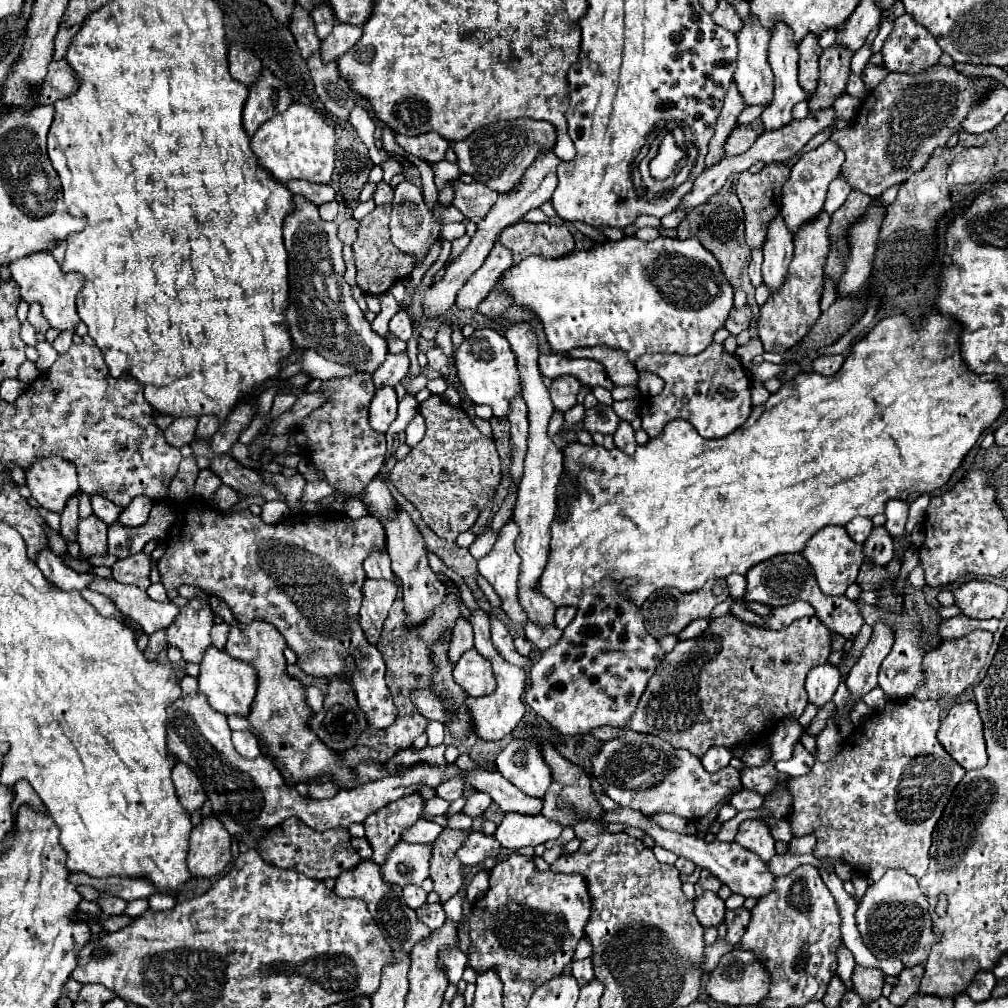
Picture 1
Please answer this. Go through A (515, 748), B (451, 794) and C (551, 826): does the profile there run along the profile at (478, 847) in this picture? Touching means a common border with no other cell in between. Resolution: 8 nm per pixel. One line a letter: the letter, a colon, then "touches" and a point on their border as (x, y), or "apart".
A: apart
B: apart
C: touches (497, 841)

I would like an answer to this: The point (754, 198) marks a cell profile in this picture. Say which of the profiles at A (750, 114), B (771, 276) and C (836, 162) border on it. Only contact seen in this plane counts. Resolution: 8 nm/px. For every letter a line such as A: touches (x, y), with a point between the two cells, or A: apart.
A: apart
B: touches (766, 228)
C: touches (782, 188)

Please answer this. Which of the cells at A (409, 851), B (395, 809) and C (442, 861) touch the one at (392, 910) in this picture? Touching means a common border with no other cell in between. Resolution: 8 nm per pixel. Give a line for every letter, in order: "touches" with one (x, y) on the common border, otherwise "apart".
A: touches (386, 880)
B: touches (374, 861)
C: apart

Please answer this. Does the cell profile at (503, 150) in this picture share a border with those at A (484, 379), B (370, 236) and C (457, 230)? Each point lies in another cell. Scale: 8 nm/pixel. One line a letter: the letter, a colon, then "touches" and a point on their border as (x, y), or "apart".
A: apart
B: apart
C: apart

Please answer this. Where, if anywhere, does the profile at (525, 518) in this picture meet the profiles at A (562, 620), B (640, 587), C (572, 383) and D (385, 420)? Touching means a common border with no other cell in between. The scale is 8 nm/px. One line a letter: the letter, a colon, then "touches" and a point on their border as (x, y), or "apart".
A: touches (554, 615)
B: touches (547, 551)
C: touches (551, 399)
D: apart

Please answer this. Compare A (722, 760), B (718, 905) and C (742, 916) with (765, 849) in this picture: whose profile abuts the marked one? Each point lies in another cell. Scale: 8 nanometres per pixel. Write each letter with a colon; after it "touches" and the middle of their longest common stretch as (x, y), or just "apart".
A: apart
B: apart
C: apart

